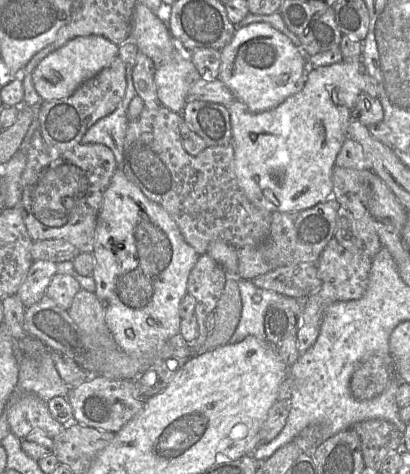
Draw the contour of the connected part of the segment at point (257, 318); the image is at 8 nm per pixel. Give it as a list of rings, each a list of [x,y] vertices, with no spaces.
[[[239,279],[238,286],[242,301],[241,317],[229,343],[241,342],[249,335],[265,340],[264,318],[267,308],[284,295],[258,288],[252,280]]]

